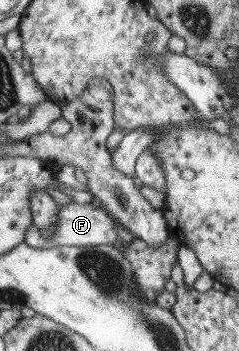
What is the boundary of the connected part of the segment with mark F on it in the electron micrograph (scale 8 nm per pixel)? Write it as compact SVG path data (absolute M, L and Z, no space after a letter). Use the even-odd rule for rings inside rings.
M72 200L72 203L60 205L60 219L56 223L56 229L52 233L52 237L42 237L42 231L36 225L30 225L26 231L26 241L28 245L36 248L53 248L54 246L95 246L95 245L111 245L118 243L120 235L116 231L114 223L116 219L110 216L108 210L94 207L90 203L79 204Z

